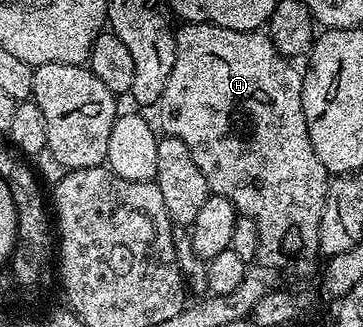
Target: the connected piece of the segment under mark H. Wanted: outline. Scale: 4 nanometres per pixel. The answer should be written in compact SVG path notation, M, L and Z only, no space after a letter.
M185 23L176 30L177 46L175 47L175 67L171 67L171 75L167 75L167 87L163 87L163 95L159 102L161 109L161 125L173 137L178 137L185 144L184 152L193 161L195 167L203 175L210 194L229 199L240 216L251 219L259 231L259 247L257 261L269 269L285 269L292 261L313 261L321 253L319 233L323 219L323 207L327 199L331 174L319 163L319 155L315 155L315 147L311 147L311 139L307 135L307 119L303 115L303 73L296 69L290 58L284 57L273 45L268 32L231 31L218 25L195 25Z

